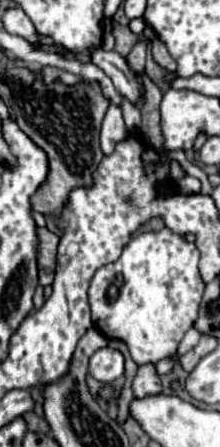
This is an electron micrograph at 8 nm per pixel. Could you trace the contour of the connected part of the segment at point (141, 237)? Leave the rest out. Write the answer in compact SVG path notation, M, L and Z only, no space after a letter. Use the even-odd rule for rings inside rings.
M163 227L157 233L137 233L131 237L121 257L101 267L89 287L89 307L93 315L93 325L109 339L119 339L127 343L131 359L137 365L157 363L169 355L173 355L183 339L183 335L193 327L197 319L197 309L203 297L203 279L199 277L199 251L193 243L183 241L183 237L171 233Z

